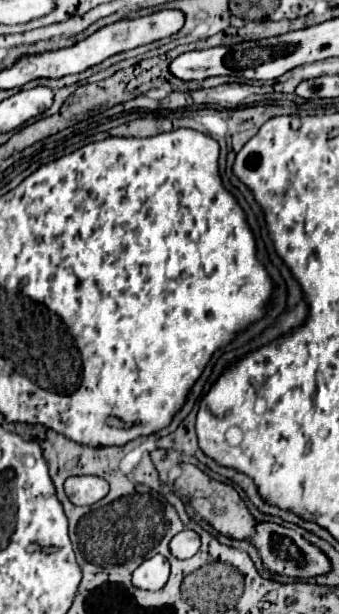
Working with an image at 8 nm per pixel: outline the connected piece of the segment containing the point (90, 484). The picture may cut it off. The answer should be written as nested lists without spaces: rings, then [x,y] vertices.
[[[68,477],[64,493],[74,505],[92,505],[108,495],[108,483],[102,477]]]

